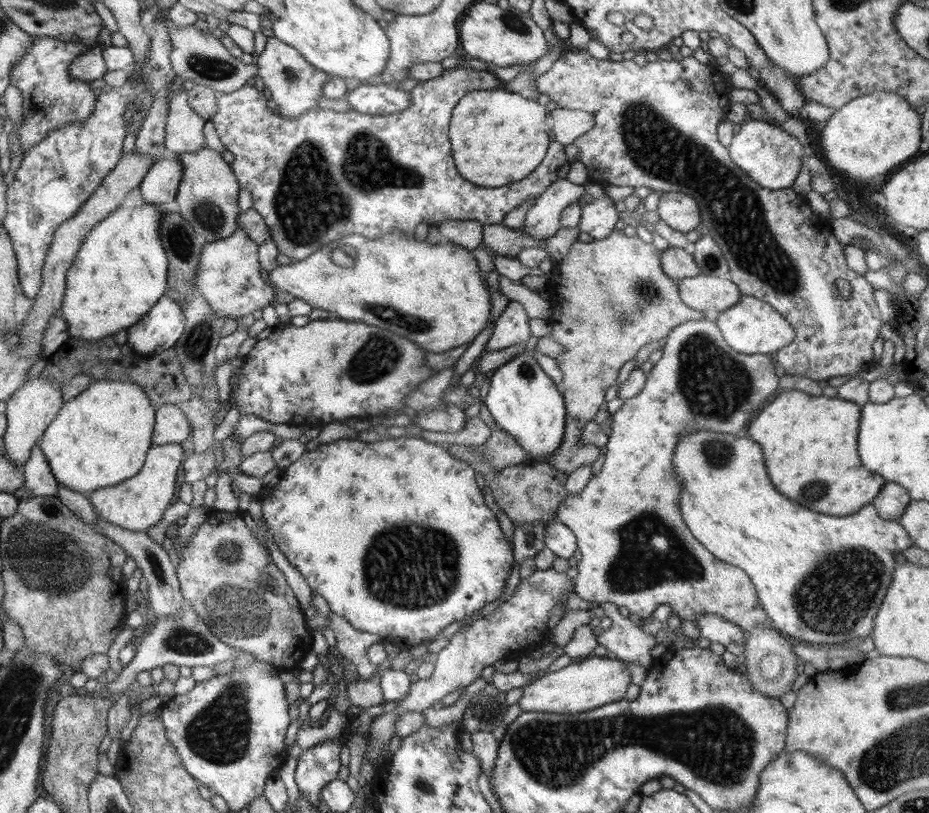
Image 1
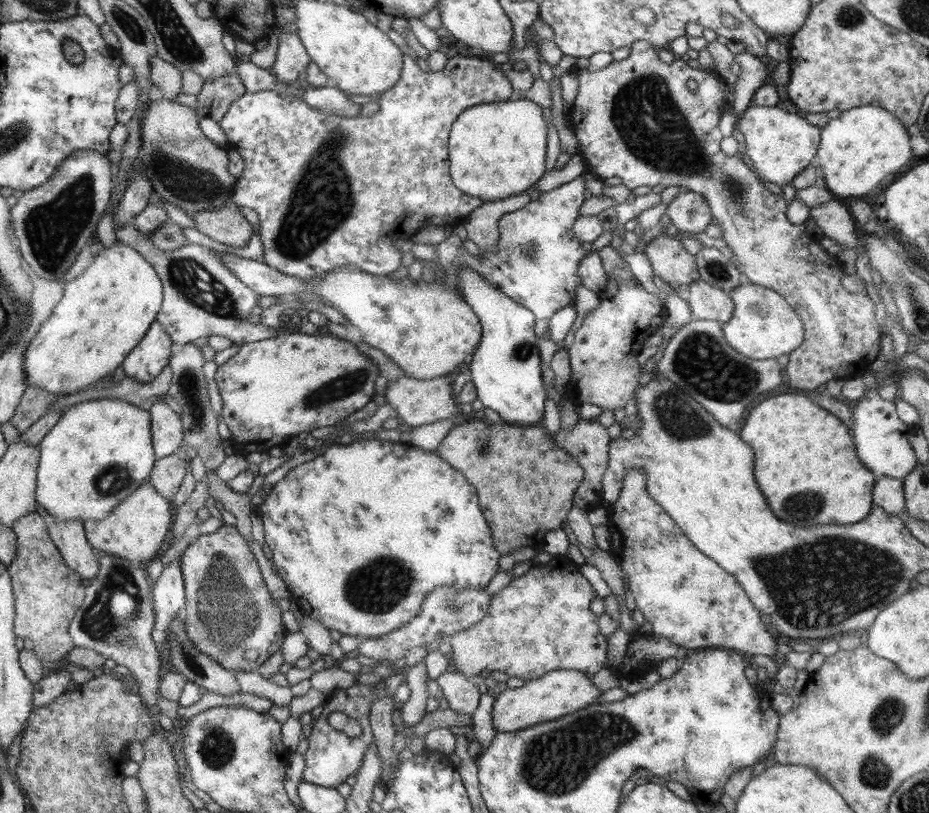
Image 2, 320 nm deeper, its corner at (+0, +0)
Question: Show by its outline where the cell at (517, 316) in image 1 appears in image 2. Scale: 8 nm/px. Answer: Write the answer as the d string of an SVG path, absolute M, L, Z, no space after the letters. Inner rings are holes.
M584 175L577 176L572 182L567 182L553 188L550 192L542 192L536 199L532 199L522 209L504 214L499 221L500 242L498 242L498 250L482 251L481 257L475 257L468 253L467 249L462 245L458 236L451 235L444 242L437 245L437 253L440 258L440 264L444 268L472 268L476 270L484 282L488 282L490 286L498 287L506 296L514 299L514 302L525 306L535 316L535 336L539 341L544 339L547 328L549 328L549 320L554 316L558 309L565 306L572 306L576 298L576 288L580 286L580 278L578 278L578 265L582 258L589 253L589 250L574 235L574 221L579 218L578 211L584 204L584 192L586 192Z

